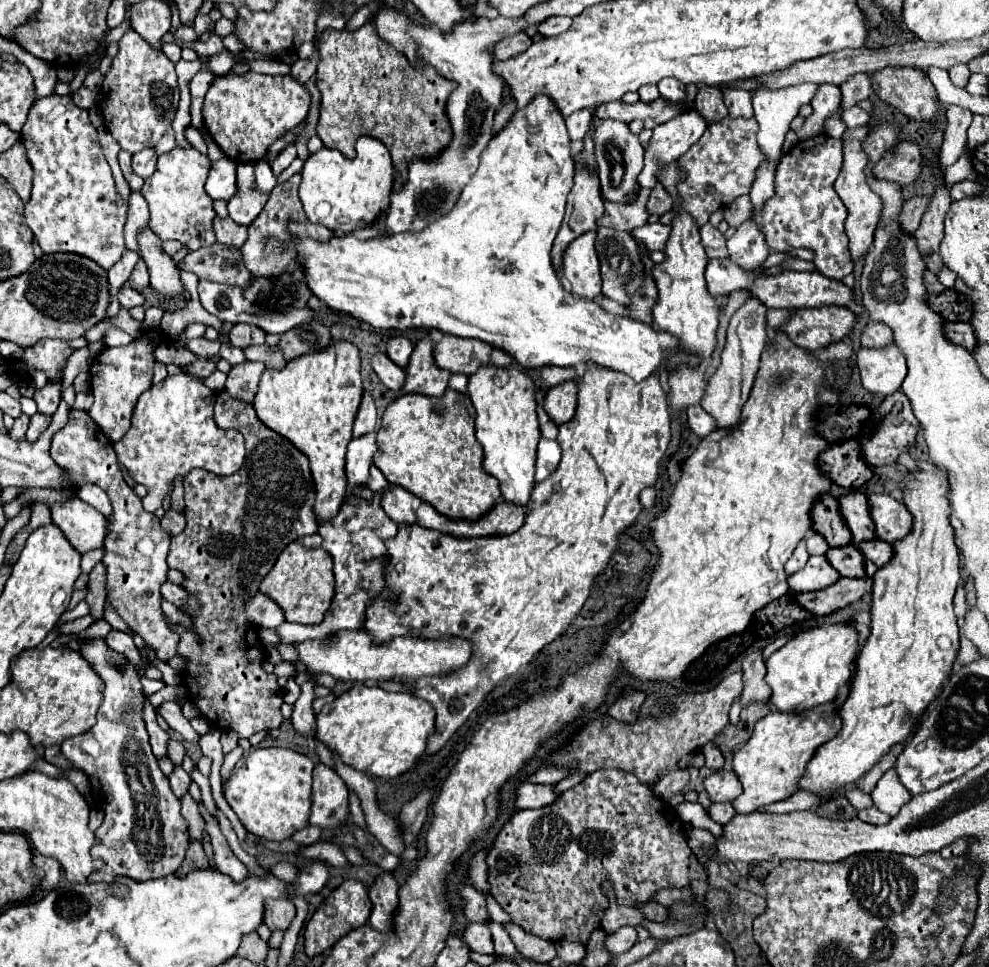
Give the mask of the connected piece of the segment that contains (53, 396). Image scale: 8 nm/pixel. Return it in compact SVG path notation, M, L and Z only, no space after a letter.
M60 382L46 384L42 390L36 390L34 400L38 404L40 414L52 416L56 412L56 408L58 408L58 402L60 402Z

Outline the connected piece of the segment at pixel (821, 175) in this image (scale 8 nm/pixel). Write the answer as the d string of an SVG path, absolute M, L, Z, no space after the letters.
M828 134L798 142L778 164L776 194L766 202L758 224L766 234L772 250L810 248L816 252L816 270L828 278L842 280L852 274L854 264L848 254L848 238L844 232L846 206L834 190L834 182L842 168L842 142Z

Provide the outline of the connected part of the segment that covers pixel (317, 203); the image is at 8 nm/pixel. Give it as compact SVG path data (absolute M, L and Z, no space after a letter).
M360 136L356 142L356 158L346 158L340 150L322 148L310 154L302 168L300 200L310 222L322 224L332 232L350 234L376 220L390 206L394 184L394 166L388 148L378 138Z

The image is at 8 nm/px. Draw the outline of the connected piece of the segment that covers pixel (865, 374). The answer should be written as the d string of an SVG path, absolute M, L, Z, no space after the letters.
M888 346L882 350L862 348L858 352L858 370L862 376L862 386L874 394L894 394L902 388L908 374L908 364L898 346Z

